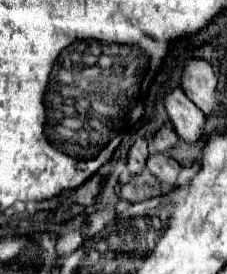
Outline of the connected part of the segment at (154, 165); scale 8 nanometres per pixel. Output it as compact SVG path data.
M163 152L149 154L145 168L147 168L151 174L155 174L155 178L167 182L169 186L175 186L175 184L177 184L179 164L177 164L173 158L169 158L167 154L163 154Z

